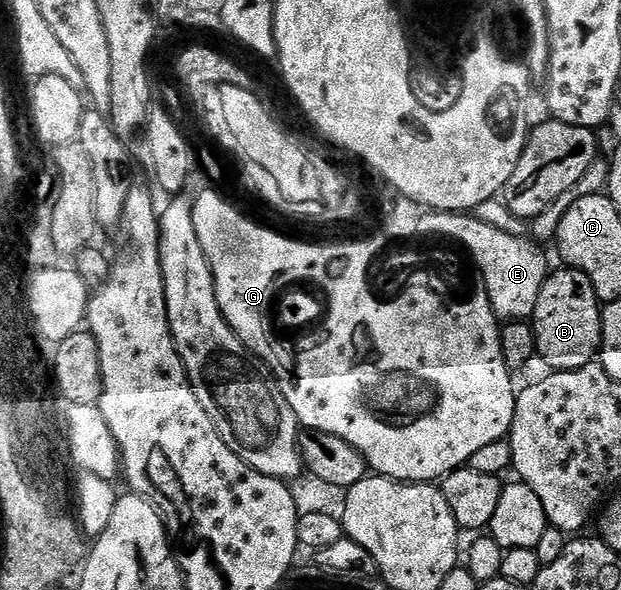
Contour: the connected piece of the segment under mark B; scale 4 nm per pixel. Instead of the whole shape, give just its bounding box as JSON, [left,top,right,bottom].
[532,269,603,371]

